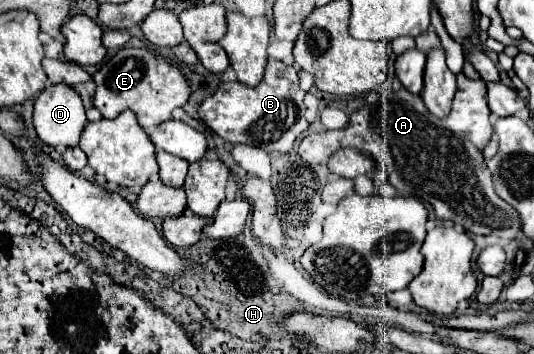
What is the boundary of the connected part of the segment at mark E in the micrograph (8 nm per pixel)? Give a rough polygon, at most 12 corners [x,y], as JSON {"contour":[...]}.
{"contour":[[146,48],[118,50],[92,78],[104,118],[128,108],[144,130],[190,96]]}

